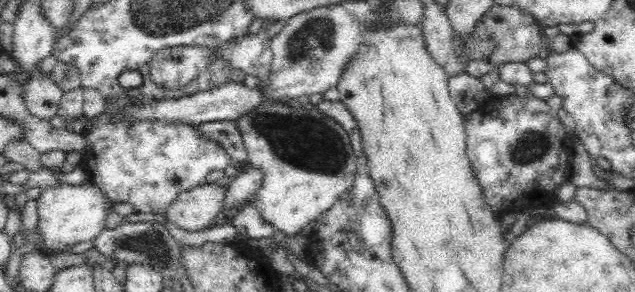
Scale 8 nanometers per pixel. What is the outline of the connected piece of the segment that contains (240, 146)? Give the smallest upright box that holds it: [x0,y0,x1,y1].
[198,121,247,164]

